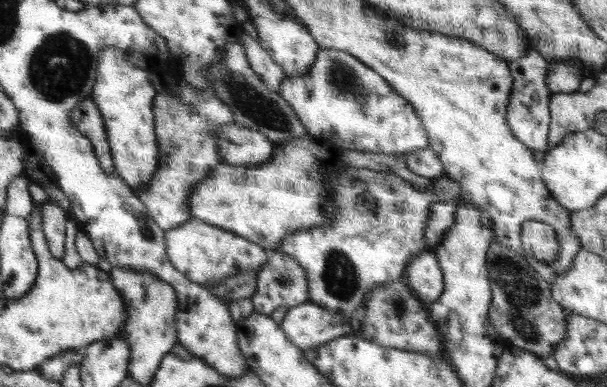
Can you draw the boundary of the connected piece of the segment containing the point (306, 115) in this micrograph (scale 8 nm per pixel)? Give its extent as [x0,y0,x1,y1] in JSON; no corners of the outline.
[278,48,428,155]

